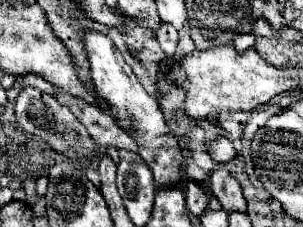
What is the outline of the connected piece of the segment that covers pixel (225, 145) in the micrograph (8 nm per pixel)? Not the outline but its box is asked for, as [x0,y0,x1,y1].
[208,136,236,164]

